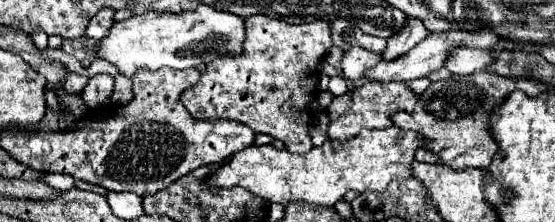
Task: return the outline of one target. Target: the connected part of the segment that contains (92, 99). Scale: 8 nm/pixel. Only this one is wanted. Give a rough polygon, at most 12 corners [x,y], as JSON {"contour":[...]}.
{"contour":[[109,74],[89,78],[81,98],[95,110],[111,100]]}

